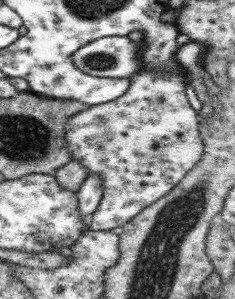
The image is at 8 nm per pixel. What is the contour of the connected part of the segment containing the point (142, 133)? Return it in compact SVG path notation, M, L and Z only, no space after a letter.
M140 69L130 78L128 91L116 100L89 106L86 110L70 116L66 121L67 146L71 160L82 163L88 174L96 173L103 182L103 195L97 209L88 220L92 230L112 230L132 220L142 209L168 194L182 177L198 164L205 144L199 131L200 116L192 108L185 94L190 79L179 70Z

